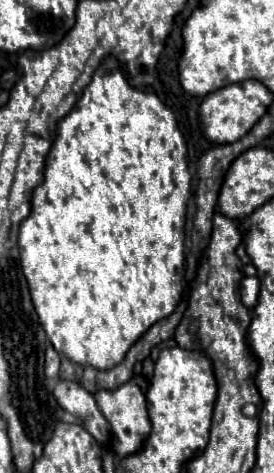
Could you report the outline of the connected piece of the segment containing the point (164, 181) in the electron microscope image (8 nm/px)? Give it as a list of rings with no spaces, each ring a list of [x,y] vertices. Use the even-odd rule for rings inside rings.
[[[113,56],[103,60],[103,68],[95,72],[91,84],[83,90],[81,98],[73,106],[73,110],[59,120],[55,142],[45,162],[45,180],[33,192],[35,202],[31,200],[31,216],[21,224],[19,230],[19,250],[21,250],[21,266],[29,284],[31,300],[47,338],[55,346],[59,354],[65,354],[69,360],[81,366],[93,366],[99,370],[109,370],[117,366],[127,350],[161,318],[167,318],[179,304],[183,294],[185,280],[185,214],[187,202],[191,198],[191,174],[187,166],[187,144],[177,126],[175,114],[167,108],[155,94],[141,92],[133,88],[125,74],[119,68],[119,62]]]

